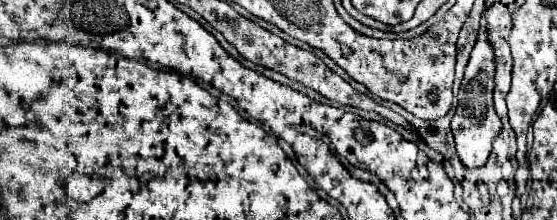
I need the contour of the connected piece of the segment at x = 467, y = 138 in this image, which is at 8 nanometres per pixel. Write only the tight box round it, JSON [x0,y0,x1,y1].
[452,25,502,169]

